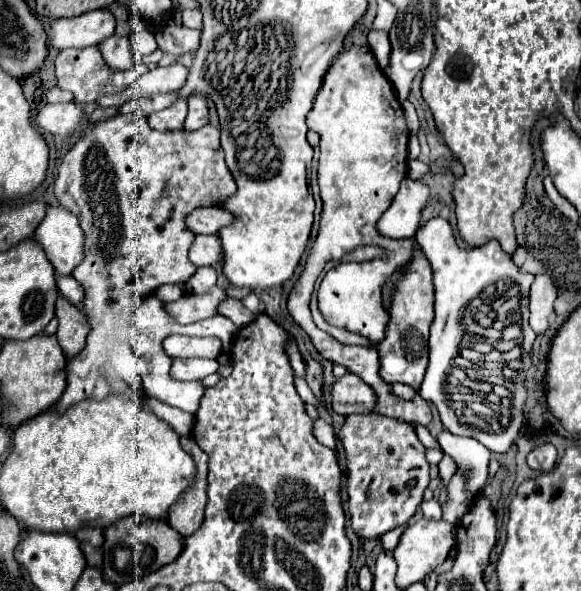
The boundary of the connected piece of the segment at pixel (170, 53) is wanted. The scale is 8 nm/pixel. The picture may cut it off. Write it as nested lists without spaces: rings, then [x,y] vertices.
[[[167,24],[165,28],[157,30],[155,38],[161,50],[165,50],[165,58],[159,62],[159,66],[165,67],[174,64],[181,54],[195,52],[199,48],[201,28],[187,28],[177,24]]]

